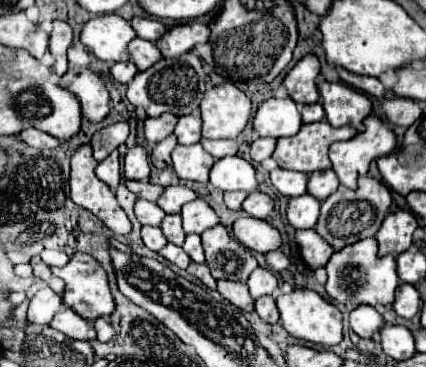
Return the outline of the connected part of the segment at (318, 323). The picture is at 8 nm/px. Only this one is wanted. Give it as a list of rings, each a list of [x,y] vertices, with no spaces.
[[[296,289],[288,295],[278,295],[276,303],[278,303],[282,325],[292,337],[324,347],[334,347],[342,341],[342,313],[338,311],[338,307],[322,299],[318,293],[310,289]]]

